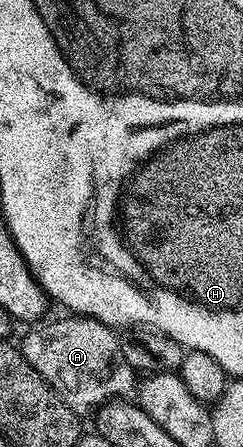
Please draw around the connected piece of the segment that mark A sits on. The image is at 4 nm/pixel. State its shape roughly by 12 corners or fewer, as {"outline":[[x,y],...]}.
{"outline":[[40,323],[18,345],[78,415],[131,398],[117,330]]}

